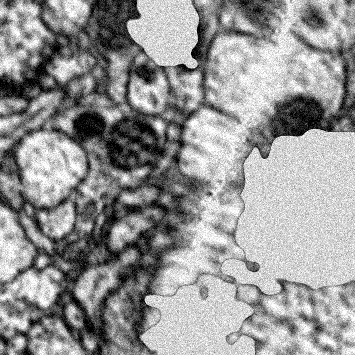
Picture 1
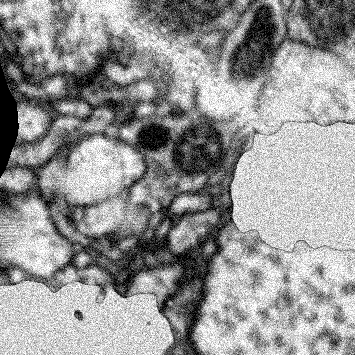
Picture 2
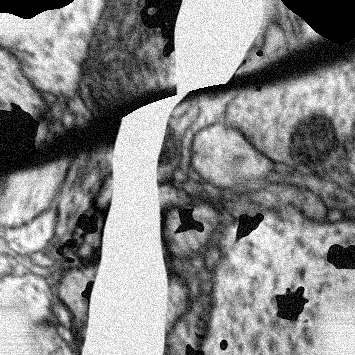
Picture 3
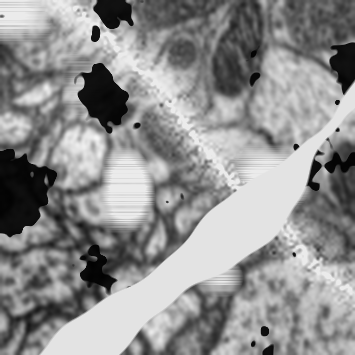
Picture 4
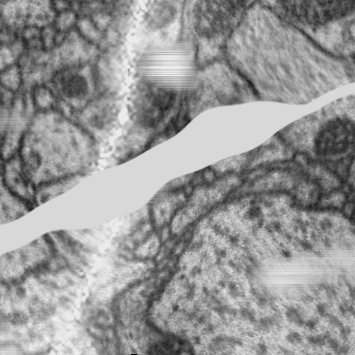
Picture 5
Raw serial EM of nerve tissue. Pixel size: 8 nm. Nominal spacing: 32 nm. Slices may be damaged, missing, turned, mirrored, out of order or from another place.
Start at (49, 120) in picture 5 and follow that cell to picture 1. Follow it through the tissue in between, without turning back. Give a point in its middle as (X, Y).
(49, 165)

